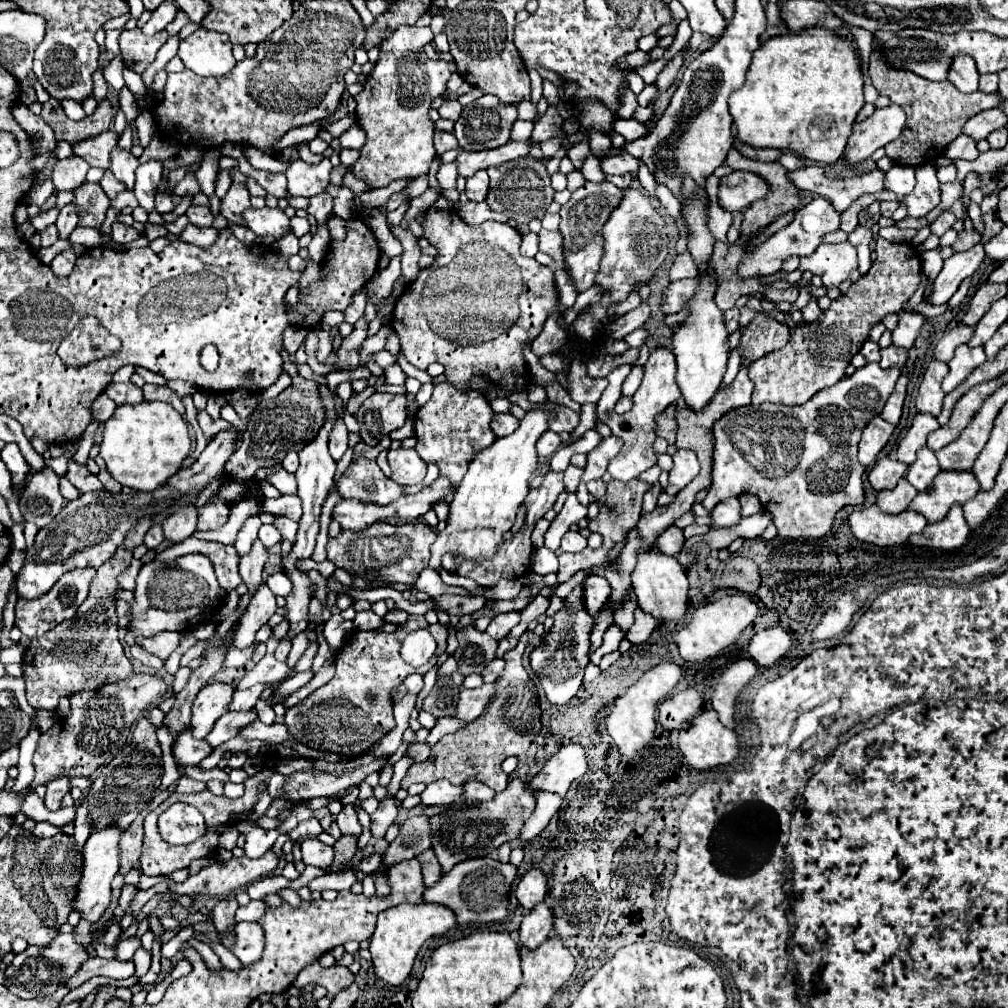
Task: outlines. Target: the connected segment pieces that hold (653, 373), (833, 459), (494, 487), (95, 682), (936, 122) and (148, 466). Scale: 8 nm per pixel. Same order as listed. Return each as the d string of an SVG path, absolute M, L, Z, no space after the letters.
M655 347L649 355L649 361L645 363L643 381L633 395L633 409L625 415L617 415L617 419L623 419L623 429L627 429L627 431L623 431L625 435L621 439L625 443L623 443L619 455L613 457L609 467L607 467L607 473L613 479L631 481L657 463L655 449L653 449L653 441L657 437L655 435L655 415L665 411L679 397L681 397L681 391L679 391L679 385L675 381L675 357L673 357L669 347Z
M865 365L857 369L851 377L843 377L839 383L815 393L803 405L747 405L737 411L723 415L715 427L715 465L713 483L707 491L709 501L703 501L707 511L713 509L711 499L721 501L727 497L739 497L741 493L753 493L759 497L763 509L773 515L779 537L807 539L823 537L829 533L833 517L839 509L847 505L861 505L865 499L863 491L863 465L857 461L857 443L869 419L877 417L885 401L889 399L895 383L899 379L899 367L881 369L879 365Z
M543 407L529 409L509 437L497 439L469 463L469 471L459 483L449 505L451 515L447 527L437 535L437 541L431 547L429 565L433 569L441 567L441 557L445 553L461 555L465 559L479 559L497 551L499 543L503 543L503 533L513 527L515 515L529 493L529 477L535 473L539 459L535 443L549 429L551 417L553 413L545 411Z
M141 519L133 529L129 529L129 535L125 535L125 541L117 547L115 555L97 569L89 595L77 615L35 639L25 651L23 679L27 685L27 701L31 701L35 709L53 711L61 695L71 695L73 691L81 691L81 687L99 687L101 683L109 683L109 679L125 679L133 673L131 661L125 657L119 643L115 599L111 597L111 591L117 589L117 575L129 567L133 549L143 543L151 525L151 519Z
M873 39L873 53L869 59L869 77L873 81L873 87L889 97L893 103L901 105L907 113L907 123L903 127L903 133L893 143L885 145L887 157L897 165L909 165L909 167L921 167L925 163L933 163L941 155L945 155L945 147L961 135L961 127L965 125L965 119L977 115L983 109L999 107L999 95L987 95L987 93L961 93L953 87L949 81L929 81L923 79L911 71L895 69L887 63L887 59L881 55L881 47L877 39Z
M143 401L137 405L119 405L105 423L99 457L105 461L113 479L133 491L155 491L165 479L173 477L191 449L187 423L163 401Z

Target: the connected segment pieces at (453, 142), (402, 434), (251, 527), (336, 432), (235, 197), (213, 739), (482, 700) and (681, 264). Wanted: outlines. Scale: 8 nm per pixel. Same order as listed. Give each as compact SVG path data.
M435 131L435 149L437 153L445 153L449 149L457 149L457 139L453 133L447 133L447 131Z
M408 419L405 425L395 431L392 431L389 436L392 440L404 440L414 436L414 420Z
M253 515L253 517L249 517L249 519L243 523L243 527L239 529L237 539L235 539L235 549L237 549L241 555L249 553L249 547L251 547L253 541L257 539L259 527L261 527L261 519L259 519L257 515Z
M335 419L333 423L333 429L329 433L329 451L331 451L331 457L335 461L339 461L343 457L343 453L347 451L347 427L343 423L343 419Z
M233 183L231 189L227 191L227 195L221 199L221 207L219 207L219 213L227 219L227 221L233 221L233 223L241 223L241 211L251 207L249 205L249 191L243 183Z
M249 709L249 711L231 711L225 713L221 719L217 719L213 731L205 737L213 747L229 741L231 737L239 735L239 731L247 725L251 725L253 721L257 721L257 711Z
M485 683L477 689L461 689L459 703L457 703L453 717L461 719L463 723L471 723L473 719L477 719L485 711L493 691L495 691L493 683Z
M685 253L685 255L677 255L675 263L671 265L671 271L669 271L669 279L671 281L677 281L677 279L685 279L685 277L697 277L699 271L697 271L697 265L693 263L691 255Z

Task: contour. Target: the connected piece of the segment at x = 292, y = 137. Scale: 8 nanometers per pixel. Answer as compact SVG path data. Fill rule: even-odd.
M321 121L321 123L313 123L313 125L309 125L309 127L295 127L293 131L287 131L271 149L269 149L269 155L273 155L273 153L277 153L277 151L281 151L281 149L285 149L285 147L293 147L295 143L309 143L311 139L315 139L317 137L317 131L319 131L319 127L321 125L325 125L327 121Z

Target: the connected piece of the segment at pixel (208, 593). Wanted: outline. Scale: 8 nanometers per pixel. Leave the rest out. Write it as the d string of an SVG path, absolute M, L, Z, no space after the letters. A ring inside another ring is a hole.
M185 555L175 561L145 563L137 575L135 599L129 603L129 631L153 637L161 631L187 631L209 621L223 605L225 591L217 583L215 569L205 555Z

